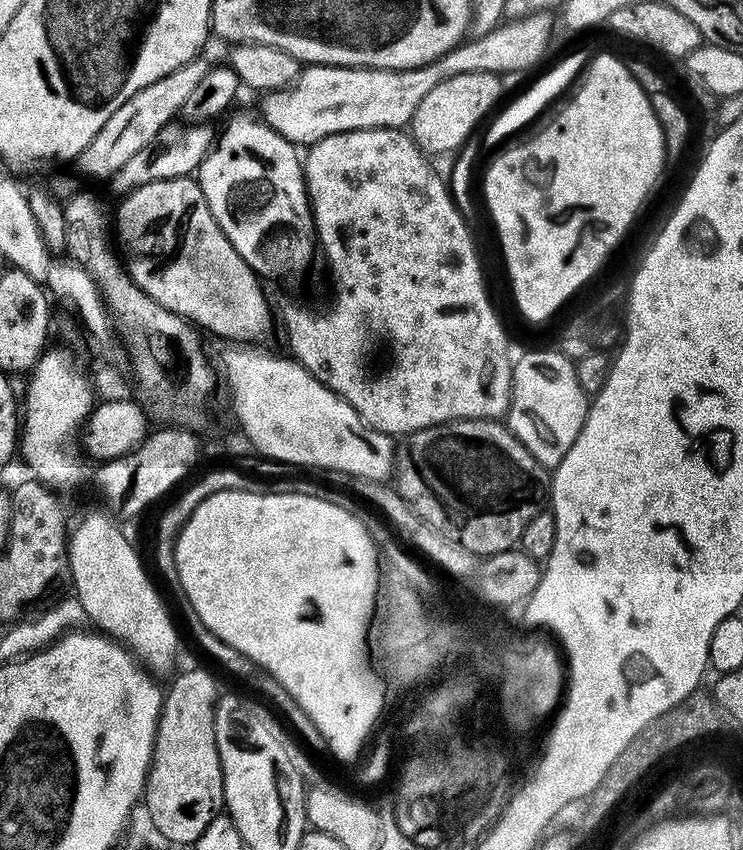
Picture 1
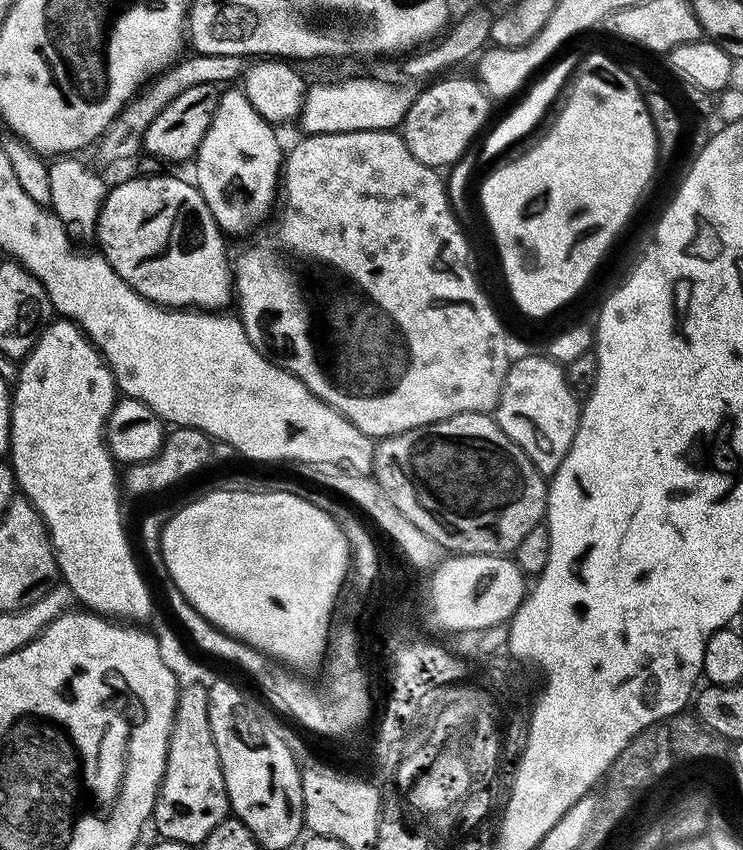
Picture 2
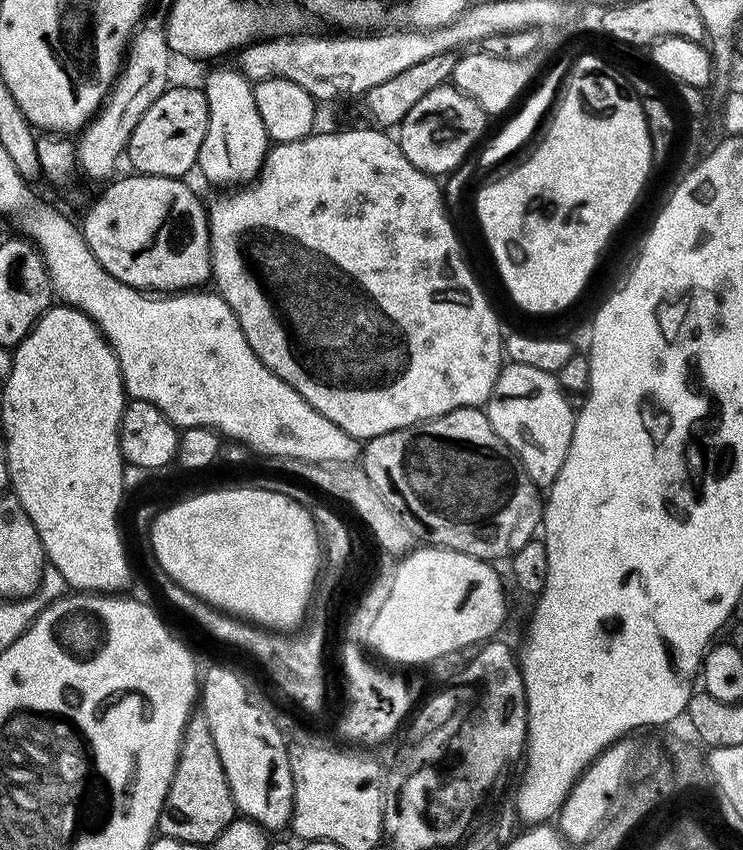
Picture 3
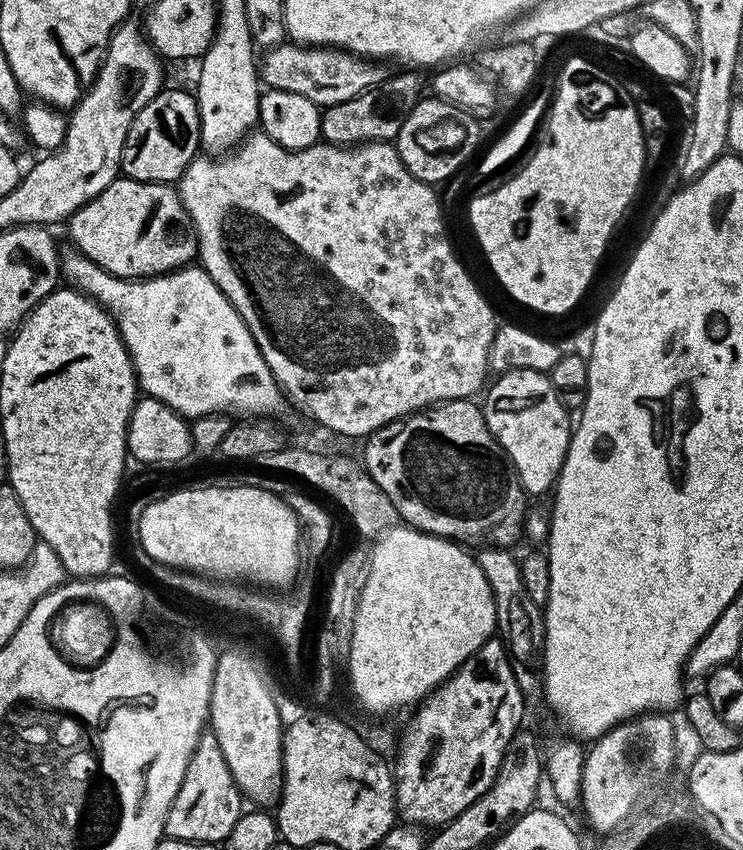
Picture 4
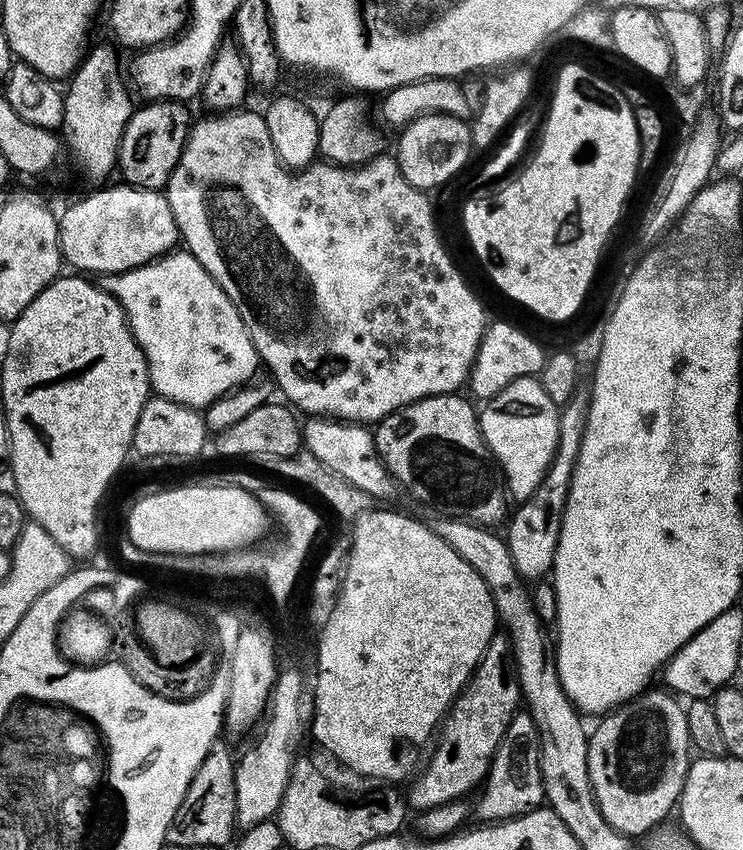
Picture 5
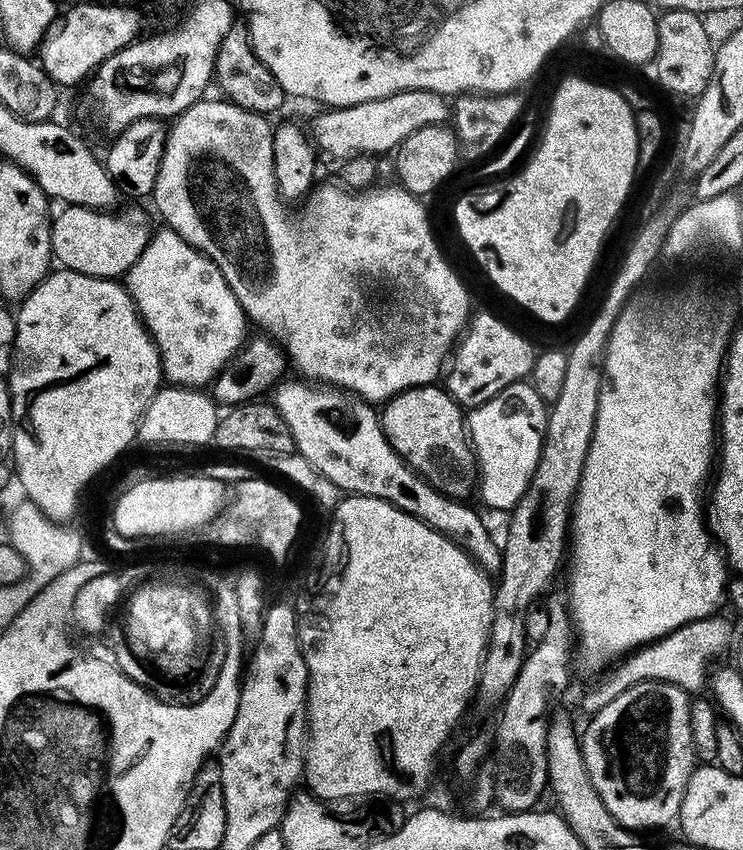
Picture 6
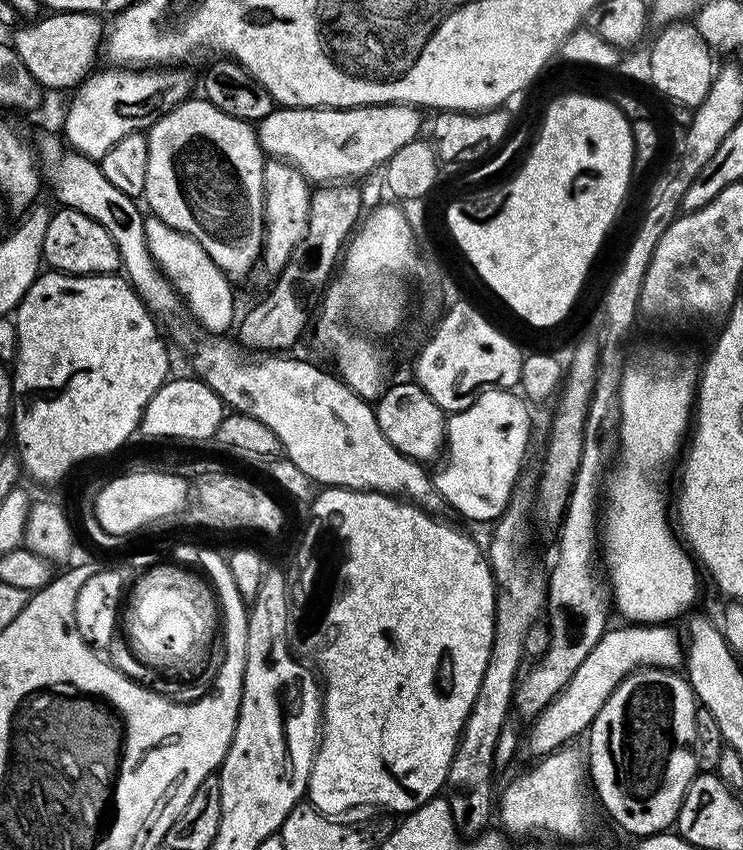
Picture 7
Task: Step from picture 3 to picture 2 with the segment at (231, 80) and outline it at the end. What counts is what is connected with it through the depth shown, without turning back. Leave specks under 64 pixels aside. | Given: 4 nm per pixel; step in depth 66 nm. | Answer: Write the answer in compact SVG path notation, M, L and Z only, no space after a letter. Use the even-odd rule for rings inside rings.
M225 89L194 157L194 183L227 235L247 233L273 211L283 173L284 149L275 127L262 118L241 89Z

